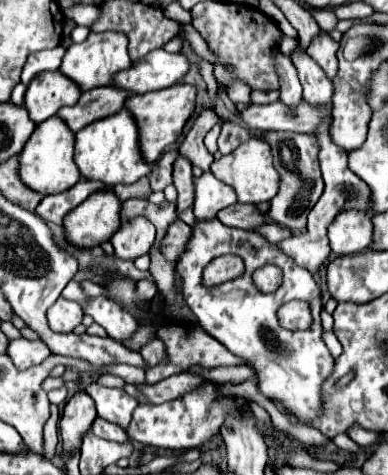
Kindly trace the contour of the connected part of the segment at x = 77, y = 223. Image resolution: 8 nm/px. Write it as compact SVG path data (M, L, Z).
M113 191L95 193L91 199L69 211L63 219L67 243L89 249L111 239L119 229L121 203Z

